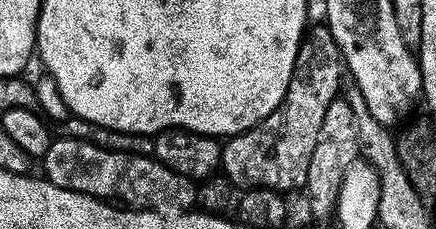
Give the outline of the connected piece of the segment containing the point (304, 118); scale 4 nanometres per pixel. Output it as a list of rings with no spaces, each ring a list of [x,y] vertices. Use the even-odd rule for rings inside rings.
[[[319,21],[319,24],[308,26],[303,39],[299,43],[299,52],[297,53],[297,61],[293,65],[293,73],[291,74],[291,80],[289,81],[289,89],[285,93],[285,97],[281,101],[281,105],[277,105],[277,109],[273,109],[273,113],[269,113],[269,117],[265,117],[255,127],[250,127],[248,131],[242,131],[240,135],[230,136],[222,144],[222,162],[221,171],[231,180],[236,188],[250,189],[252,187],[268,187],[274,191],[280,193],[288,193],[287,191],[295,191],[298,189],[306,188],[307,178],[309,177],[309,161],[313,157],[313,148],[317,146],[317,137],[324,134],[325,128],[323,127],[327,123],[327,110],[331,107],[331,102],[335,99],[335,94],[340,94],[341,87],[339,89],[339,78],[344,78],[345,64],[343,62],[342,55],[339,54],[339,46],[337,41],[333,37],[333,33],[327,28],[326,22]]]

